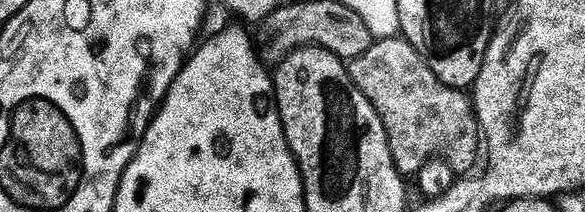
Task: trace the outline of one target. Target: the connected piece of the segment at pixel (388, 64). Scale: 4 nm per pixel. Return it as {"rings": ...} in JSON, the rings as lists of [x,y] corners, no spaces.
{"rings":[[[405,37],[377,40],[368,49],[368,53],[349,60],[348,66],[352,81],[360,89],[360,93],[368,97],[380,121],[384,121],[396,169],[403,177],[417,176],[421,168],[435,157],[445,160],[458,177],[471,174],[479,166],[478,151],[480,155],[484,140],[480,134],[478,114],[474,111],[471,96],[466,91],[444,85],[444,81],[440,81],[436,73],[432,73],[424,57],[420,57],[418,50]]]}

